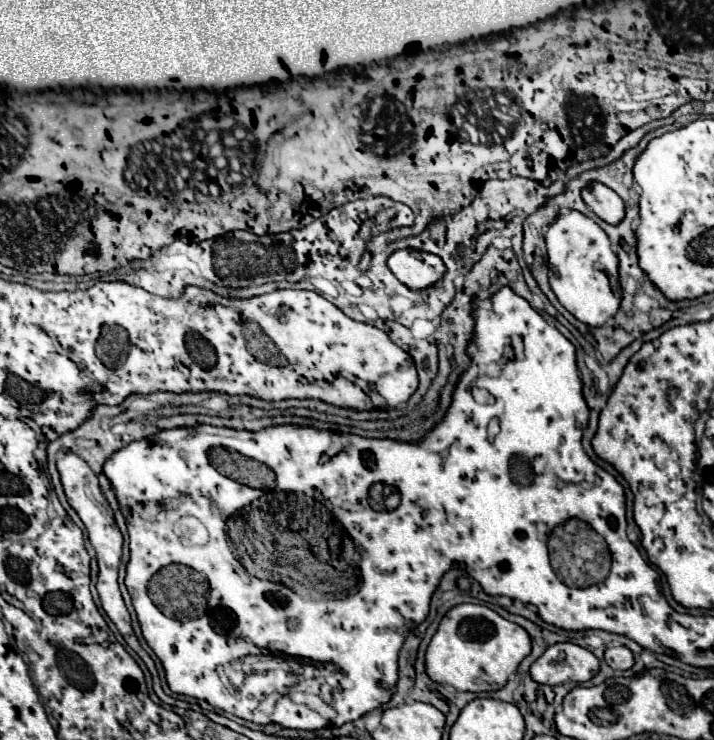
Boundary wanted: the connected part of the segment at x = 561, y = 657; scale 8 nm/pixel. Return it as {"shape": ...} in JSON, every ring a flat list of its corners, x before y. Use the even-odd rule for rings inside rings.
{"shape":[[564,642,550,646,532,666,530,676,538,684,564,684,564,682,588,682,600,670,598,658,576,644]]}

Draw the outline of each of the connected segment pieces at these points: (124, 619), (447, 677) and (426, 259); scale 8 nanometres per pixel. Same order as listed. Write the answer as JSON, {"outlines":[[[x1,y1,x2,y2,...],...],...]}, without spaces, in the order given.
{"outlines":[[[66,454,62,460,58,460,58,472,60,472,62,484,64,484,66,498,68,498,70,506,78,512,80,520,84,522,84,526,86,526,86,530,88,530,88,540,90,540,92,548,96,550,96,560,98,560,98,568,100,568,96,590,98,590,98,594,100,594,104,612,106,612,108,618,114,622,114,626,120,630,120,634,124,636,126,644,128,644,128,646,144,660,144,664,148,666,148,670,152,675,153,689,159,699,172,707,185,709,185,701,175,699,162,690,154,660,152,660,152,658,148,656,148,652,140,646,140,642,134,634,132,626,130,626,130,614,128,614,128,610,126,610,126,606,124,606,124,600,122,600,122,594,120,594,118,582,116,582,116,580,118,580,118,568,120,568,120,558,122,558,122,532,120,532,120,528,116,526,114,512,112,512,108,500,104,498,104,494,102,494,102,490,100,490,100,484,98,484,96,474,94,474,94,472,90,470,90,466,86,466,86,462,82,462,82,458,78,458,76,454]],[[480,604,454,606,440,622,428,650,426,672,438,684,466,692,500,690,518,664,530,654,530,636,524,628,504,620,494,610]],[[398,250,388,258,392,274,410,290,426,290,442,280,446,266,434,254,422,254,420,250]]]}

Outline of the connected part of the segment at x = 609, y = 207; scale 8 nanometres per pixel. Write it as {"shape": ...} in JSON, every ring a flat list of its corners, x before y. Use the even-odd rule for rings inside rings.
{"shape":[[596,182,594,186,582,190,582,198,600,220,604,220,612,226,618,226,624,220,624,214,626,214,624,202,608,186,602,186]]}

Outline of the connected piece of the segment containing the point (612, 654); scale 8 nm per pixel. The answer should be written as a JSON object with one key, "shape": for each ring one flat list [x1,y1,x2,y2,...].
{"shape":[[626,646,606,648,606,662,614,670,628,670,634,666,634,656]]}

